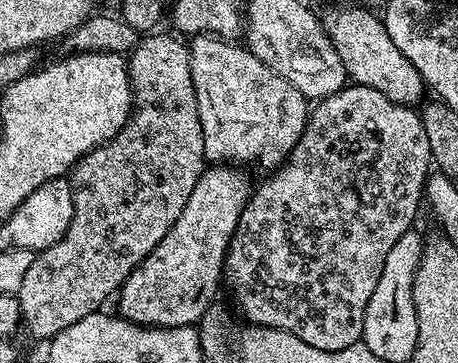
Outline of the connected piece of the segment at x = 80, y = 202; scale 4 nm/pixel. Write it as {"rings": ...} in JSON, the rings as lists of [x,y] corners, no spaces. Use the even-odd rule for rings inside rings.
{"rings":[[[150,32],[145,36],[139,37],[137,44],[128,54],[128,69],[130,71],[130,91],[134,93],[134,104],[130,112],[130,118],[124,124],[122,130],[112,140],[108,140],[102,146],[95,148],[91,154],[85,154],[82,159],[74,165],[74,169],[68,175],[68,181],[72,188],[72,224],[68,224],[68,232],[56,244],[52,244],[47,250],[39,250],[34,255],[32,265],[29,266],[27,274],[24,276],[24,284],[20,284],[17,292],[18,303],[22,309],[20,315],[24,323],[24,330],[27,330],[34,338],[49,340],[64,332],[68,324],[82,322],[84,316],[99,313],[106,301],[113,299],[121,290],[126,277],[143,262],[156,248],[160,240],[176,224],[184,204],[188,204],[188,196],[192,196],[192,188],[196,188],[196,180],[200,180],[203,170],[208,163],[204,152],[204,132],[200,128],[200,112],[196,108],[196,88],[192,88],[192,64],[190,63],[189,45],[181,37],[173,36],[169,38],[163,32]]]}

